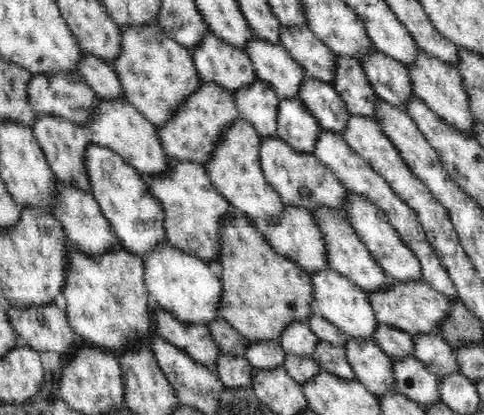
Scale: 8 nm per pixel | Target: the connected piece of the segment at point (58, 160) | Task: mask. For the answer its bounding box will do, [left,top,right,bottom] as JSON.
[32,114,91,192]

